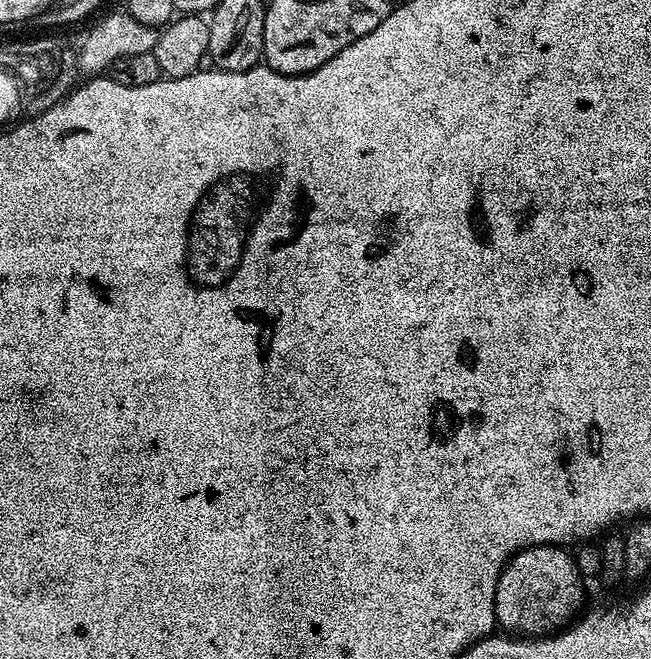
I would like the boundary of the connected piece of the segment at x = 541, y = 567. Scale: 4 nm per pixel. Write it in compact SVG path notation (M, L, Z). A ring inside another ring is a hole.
M539 544L523 548L509 560L496 587L496 622L505 633L520 638L551 634L565 627L585 607L584 580L568 552L564 546Z

